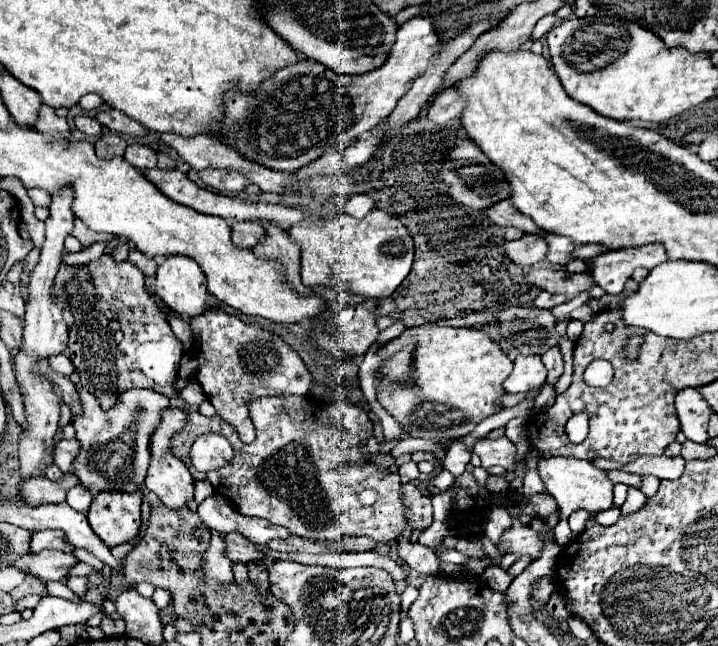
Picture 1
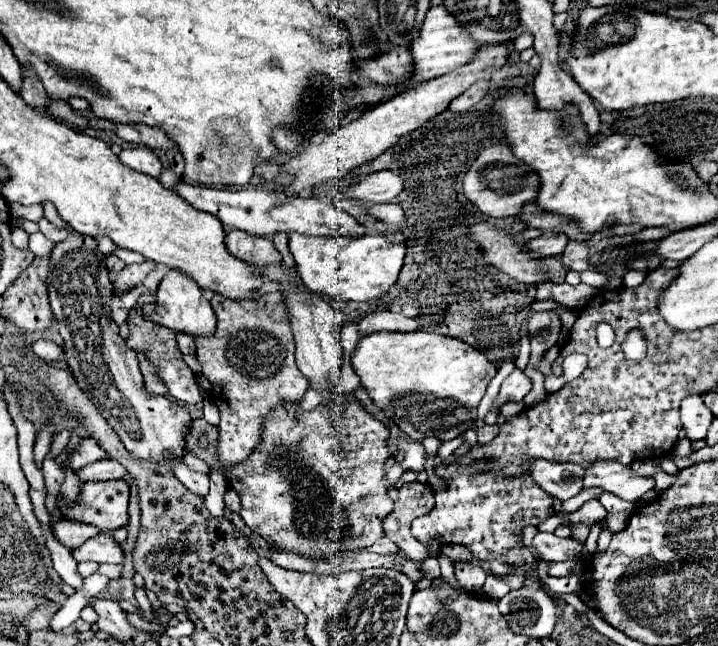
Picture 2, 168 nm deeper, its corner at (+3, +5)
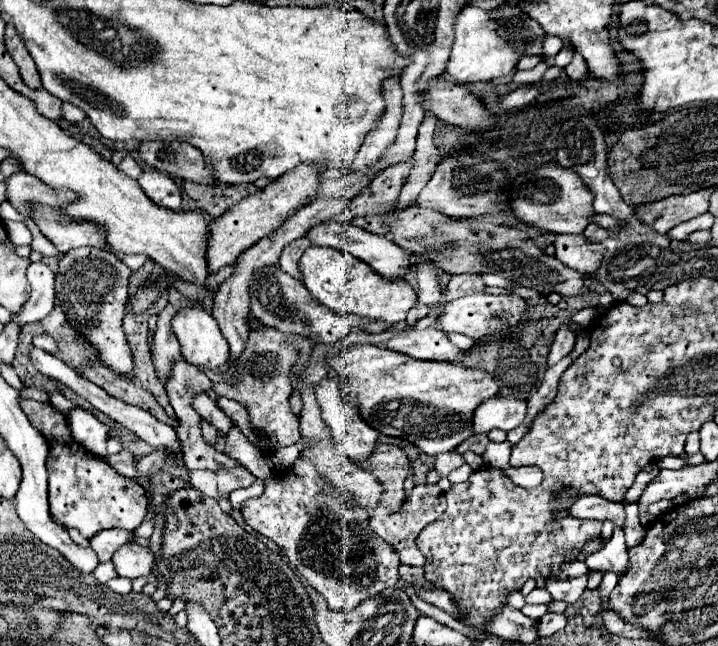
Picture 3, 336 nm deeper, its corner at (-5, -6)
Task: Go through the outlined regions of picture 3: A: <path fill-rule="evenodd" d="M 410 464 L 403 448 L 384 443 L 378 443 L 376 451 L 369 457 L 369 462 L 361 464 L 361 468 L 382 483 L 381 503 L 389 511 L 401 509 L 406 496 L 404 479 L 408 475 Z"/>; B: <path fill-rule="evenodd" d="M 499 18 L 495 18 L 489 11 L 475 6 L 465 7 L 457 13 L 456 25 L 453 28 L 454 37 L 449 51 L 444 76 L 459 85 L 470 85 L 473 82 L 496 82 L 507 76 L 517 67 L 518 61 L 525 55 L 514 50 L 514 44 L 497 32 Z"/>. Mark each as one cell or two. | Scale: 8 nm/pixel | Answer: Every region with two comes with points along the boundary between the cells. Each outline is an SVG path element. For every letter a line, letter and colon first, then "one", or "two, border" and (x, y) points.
A: one
B: one

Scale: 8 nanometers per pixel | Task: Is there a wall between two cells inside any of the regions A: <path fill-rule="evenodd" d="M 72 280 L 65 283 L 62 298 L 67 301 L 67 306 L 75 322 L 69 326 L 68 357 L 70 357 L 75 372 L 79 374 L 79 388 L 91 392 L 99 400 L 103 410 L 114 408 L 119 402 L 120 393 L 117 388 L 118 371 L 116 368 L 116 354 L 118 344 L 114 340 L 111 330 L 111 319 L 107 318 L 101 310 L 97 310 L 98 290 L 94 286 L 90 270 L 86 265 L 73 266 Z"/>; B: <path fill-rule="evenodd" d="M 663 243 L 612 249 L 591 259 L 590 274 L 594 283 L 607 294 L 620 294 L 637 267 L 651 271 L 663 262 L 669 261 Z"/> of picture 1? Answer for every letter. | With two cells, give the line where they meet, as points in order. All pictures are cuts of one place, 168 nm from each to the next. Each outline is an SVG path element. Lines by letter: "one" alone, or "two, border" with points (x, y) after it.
A: one
B: one

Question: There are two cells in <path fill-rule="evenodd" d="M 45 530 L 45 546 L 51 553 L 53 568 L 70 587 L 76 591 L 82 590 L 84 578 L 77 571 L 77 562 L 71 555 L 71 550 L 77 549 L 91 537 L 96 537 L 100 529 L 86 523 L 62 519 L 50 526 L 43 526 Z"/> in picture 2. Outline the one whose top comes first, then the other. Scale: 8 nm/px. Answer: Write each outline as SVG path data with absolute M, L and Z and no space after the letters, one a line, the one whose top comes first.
M62 519L50 525L55 539L67 549L74 550L91 537L96 537L100 529L86 523Z
M43 526L45 530L45 546L48 546L51 553L53 568L56 569L58 575L70 587L76 591L82 590L84 578L77 571L77 562L71 555L71 550L60 544L52 534L51 526Z

